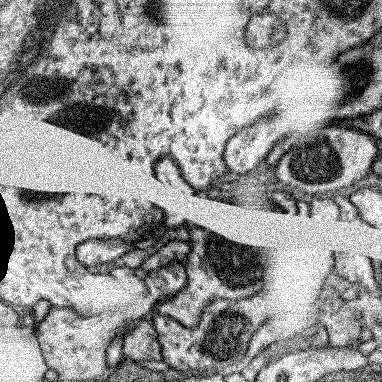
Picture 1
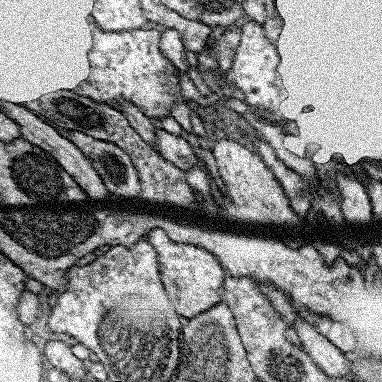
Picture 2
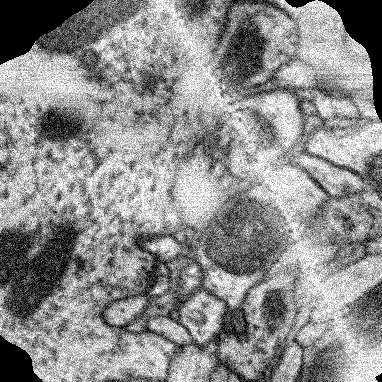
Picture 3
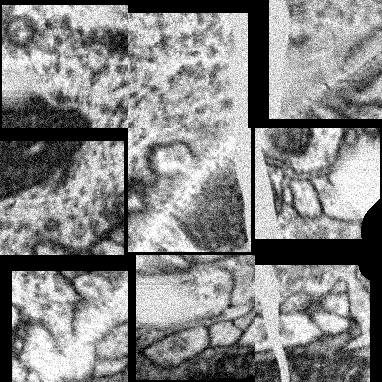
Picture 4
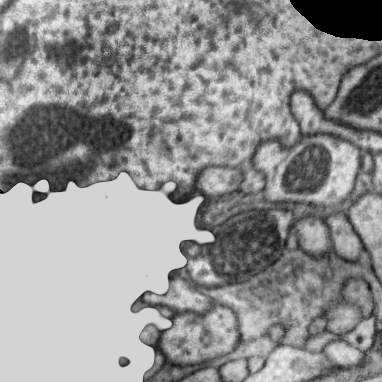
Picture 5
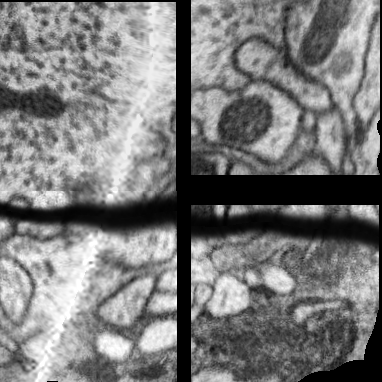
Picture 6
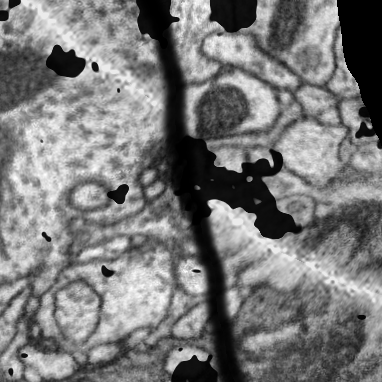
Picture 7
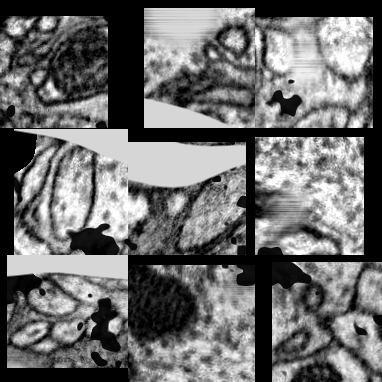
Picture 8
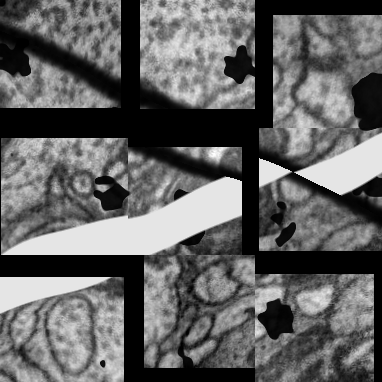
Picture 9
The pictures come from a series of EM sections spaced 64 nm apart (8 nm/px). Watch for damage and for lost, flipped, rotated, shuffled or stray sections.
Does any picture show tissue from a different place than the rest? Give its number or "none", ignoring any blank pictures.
2

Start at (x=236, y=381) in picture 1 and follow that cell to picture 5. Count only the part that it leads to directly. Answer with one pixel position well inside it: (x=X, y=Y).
(x=234, y=371)

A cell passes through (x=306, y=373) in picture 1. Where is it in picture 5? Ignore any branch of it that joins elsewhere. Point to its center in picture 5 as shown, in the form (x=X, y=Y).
(x=286, y=366)

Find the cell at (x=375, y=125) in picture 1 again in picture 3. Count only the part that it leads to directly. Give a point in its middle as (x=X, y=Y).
(x=296, y=74)

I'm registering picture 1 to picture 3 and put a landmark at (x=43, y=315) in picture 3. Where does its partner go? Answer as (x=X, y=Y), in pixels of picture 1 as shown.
(x=30, y=221)

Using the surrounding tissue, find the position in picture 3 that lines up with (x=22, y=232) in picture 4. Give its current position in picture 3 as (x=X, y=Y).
(x=84, y=315)

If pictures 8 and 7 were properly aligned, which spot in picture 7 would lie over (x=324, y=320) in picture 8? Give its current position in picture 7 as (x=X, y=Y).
(x=214, y=43)

